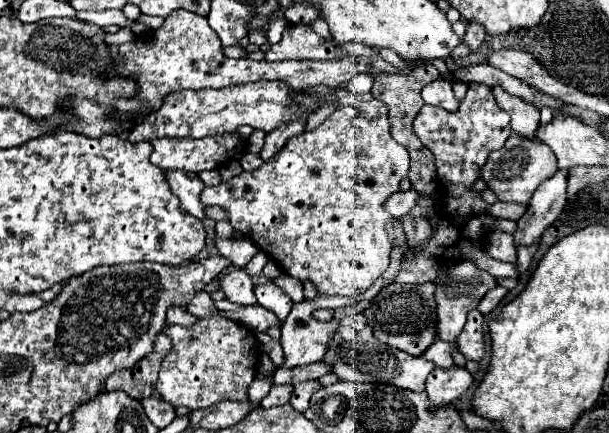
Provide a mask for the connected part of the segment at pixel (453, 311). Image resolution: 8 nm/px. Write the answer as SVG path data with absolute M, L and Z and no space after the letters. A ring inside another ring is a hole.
M460 261L450 267L450 271L436 279L436 305L438 305L438 337L440 339L456 339L466 323L466 315L478 307L486 291L496 287L496 277L488 275L488 271L476 267L472 261Z

